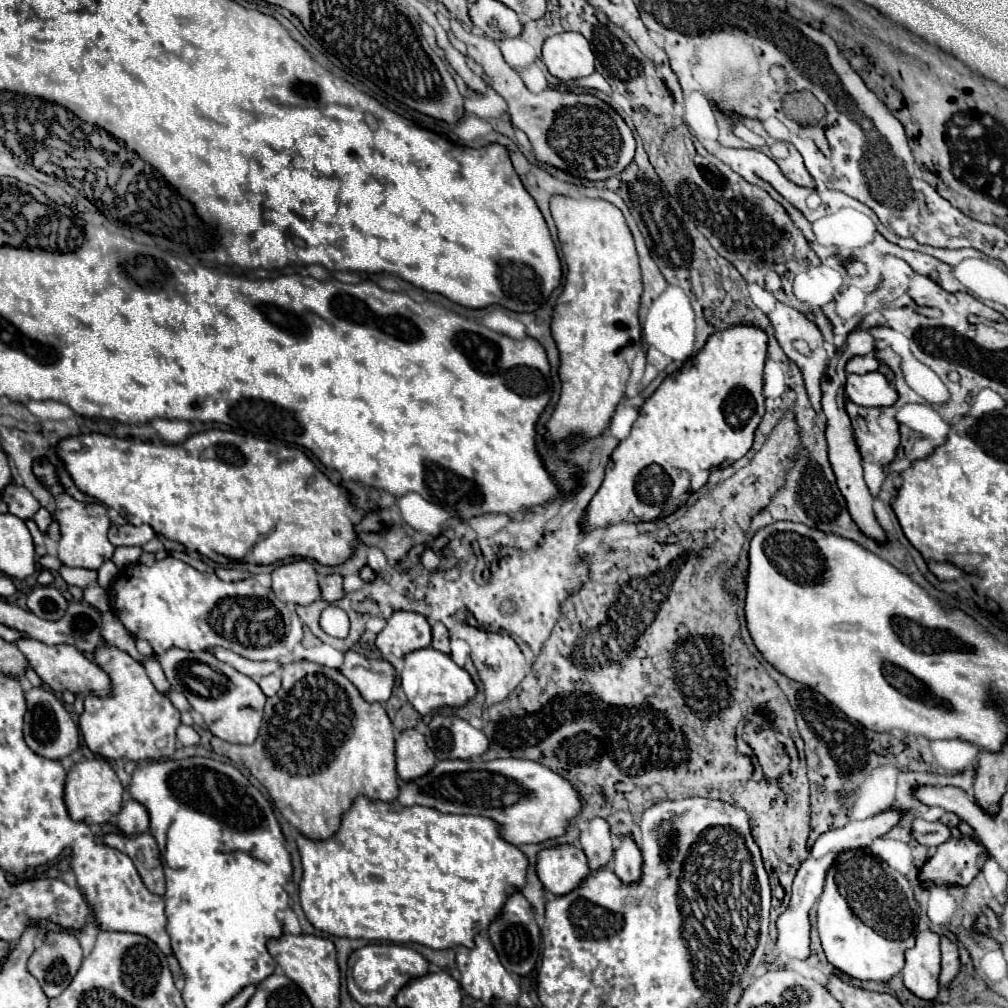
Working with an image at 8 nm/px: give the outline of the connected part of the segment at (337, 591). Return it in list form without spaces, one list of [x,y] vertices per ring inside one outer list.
[[[327,575],[327,577],[321,577],[319,579],[319,589],[321,589],[321,599],[327,601],[327,603],[335,603],[337,599],[343,597],[343,591],[341,591],[341,575]]]

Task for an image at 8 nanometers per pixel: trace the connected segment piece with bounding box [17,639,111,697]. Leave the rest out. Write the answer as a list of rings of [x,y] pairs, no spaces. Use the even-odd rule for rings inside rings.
[[[19,639],[17,647],[29,659],[33,671],[49,685],[55,693],[71,691],[75,695],[95,695],[95,697],[109,697],[111,695],[111,679],[109,675],[91,659],[87,659],[81,651],[71,645],[45,645],[35,639]]]

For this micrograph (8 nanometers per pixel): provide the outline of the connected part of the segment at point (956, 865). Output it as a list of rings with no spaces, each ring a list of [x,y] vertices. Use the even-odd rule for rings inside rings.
[[[971,837],[949,839],[941,843],[935,855],[923,863],[919,869],[919,883],[921,887],[967,887],[979,873],[985,859],[985,847],[977,845]]]

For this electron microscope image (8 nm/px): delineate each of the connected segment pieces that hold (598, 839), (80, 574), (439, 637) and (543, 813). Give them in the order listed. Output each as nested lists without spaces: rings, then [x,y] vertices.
[[[593,819],[589,823],[587,831],[581,831],[581,847],[589,859],[591,871],[607,869],[615,849],[613,849],[613,839],[611,839],[611,827],[605,819]]]
[[[61,565],[59,575],[65,579],[67,585],[77,585],[81,589],[87,589],[89,585],[97,583],[97,571],[93,569],[73,569],[73,567]]]
[[[443,623],[433,625],[433,643],[431,643],[431,647],[445,653],[445,655],[449,653],[449,631]]]
[[[493,759],[493,761],[439,761],[431,775],[411,783],[399,783],[401,805],[425,805],[441,813],[483,815],[501,825],[501,835],[513,845],[543,843],[567,833],[567,827],[585,807],[577,787],[529,759]]]

